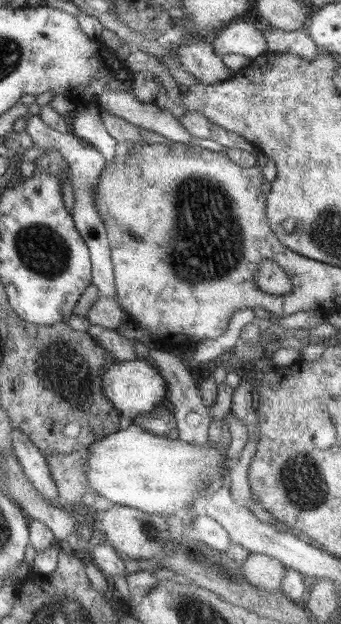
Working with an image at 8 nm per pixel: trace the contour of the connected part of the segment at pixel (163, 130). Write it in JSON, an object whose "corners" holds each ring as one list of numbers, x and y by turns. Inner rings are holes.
{"corners":[[107,90,101,94,98,105,102,111,105,109,134,126,157,132,174,143,183,142,187,145,201,146,214,152,226,152,226,147,223,144,192,136,185,131,175,114,158,108,152,101,144,103,138,100,130,90,123,90,122,92]]}

